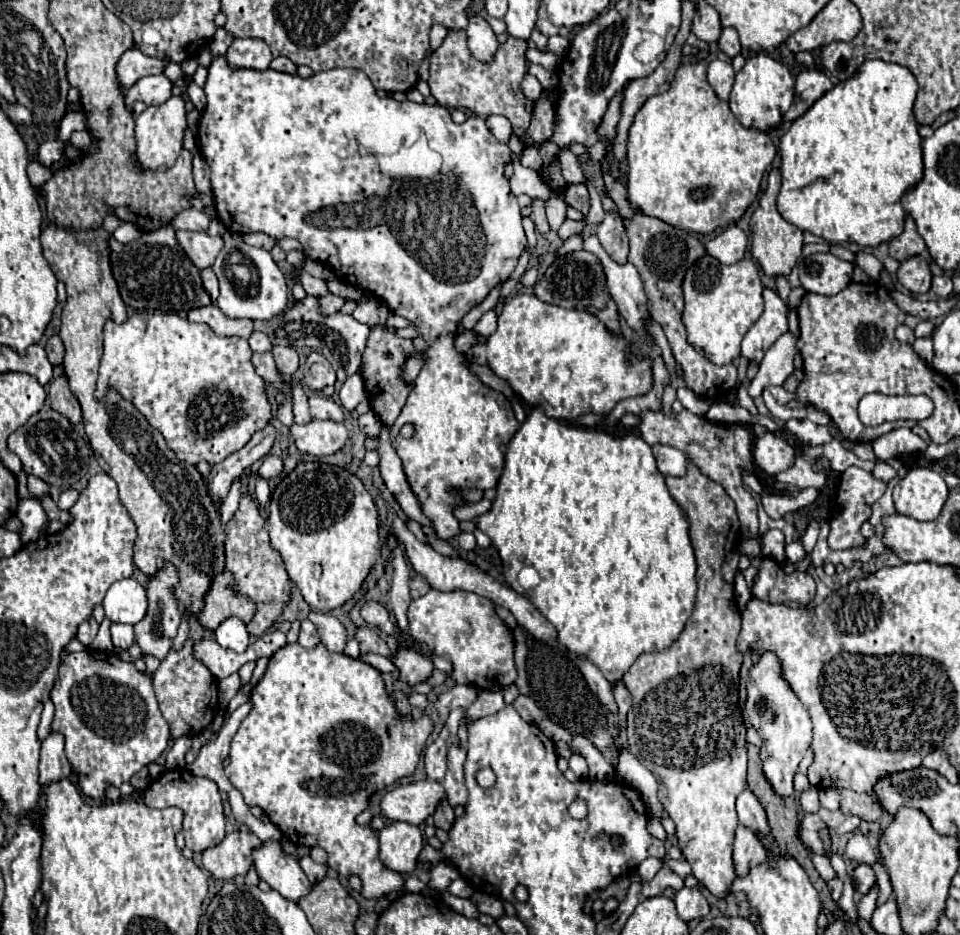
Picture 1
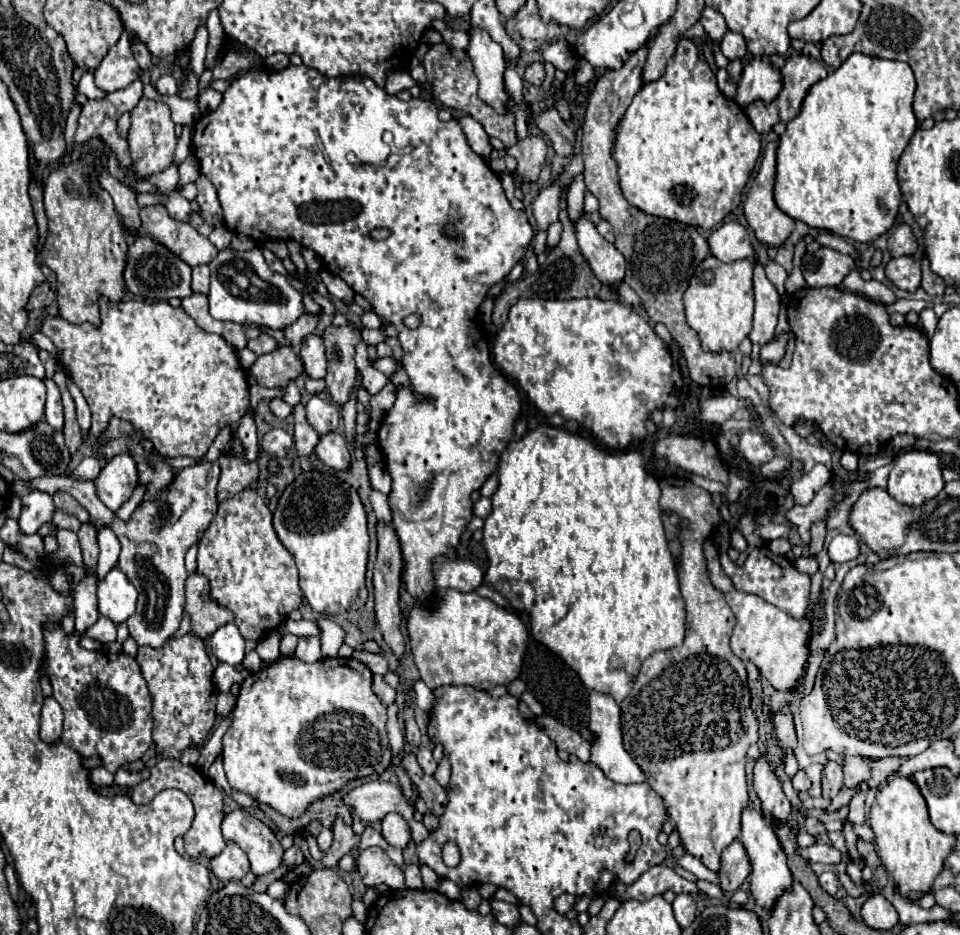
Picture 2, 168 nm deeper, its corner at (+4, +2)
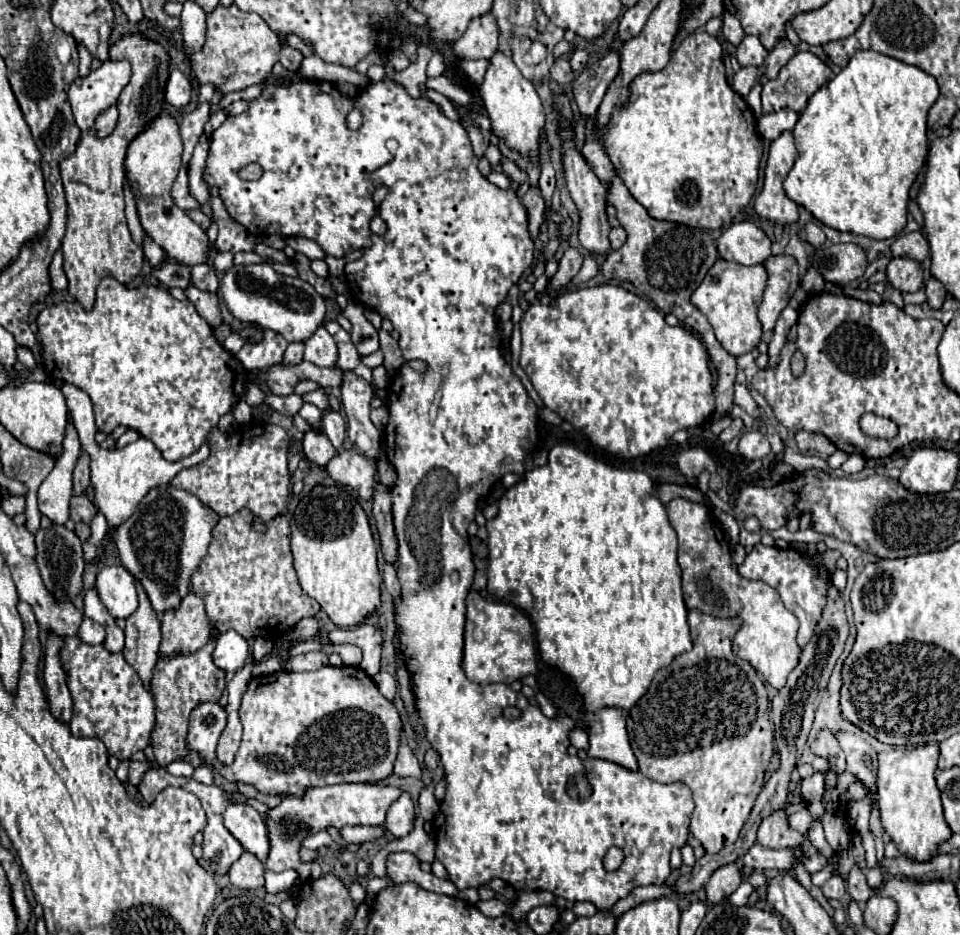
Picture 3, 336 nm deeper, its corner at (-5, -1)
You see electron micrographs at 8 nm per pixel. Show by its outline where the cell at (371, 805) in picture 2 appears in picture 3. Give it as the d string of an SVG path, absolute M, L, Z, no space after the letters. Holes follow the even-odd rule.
M345 783L345 785L325 785L309 787L303 797L283 795L277 807L267 809L265 825L269 837L269 855L265 867L271 871L299 869L299 849L301 841L309 835L325 831L327 827L345 827L345 825L383 825L389 805L401 795L399 787L389 785L365 785L365 783Z

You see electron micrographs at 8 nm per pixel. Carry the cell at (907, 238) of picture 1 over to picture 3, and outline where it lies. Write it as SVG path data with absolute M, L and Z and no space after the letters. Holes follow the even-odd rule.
M921 231L903 233L891 245L891 253L893 257L909 257L923 263L929 257L929 243Z

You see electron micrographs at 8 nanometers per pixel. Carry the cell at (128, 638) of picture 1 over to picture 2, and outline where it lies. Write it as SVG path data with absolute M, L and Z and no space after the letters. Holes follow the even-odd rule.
M104 616L98 618L98 622L88 628L86 636L102 642L102 644L108 644L108 642L116 642L116 624L112 620L106 620Z

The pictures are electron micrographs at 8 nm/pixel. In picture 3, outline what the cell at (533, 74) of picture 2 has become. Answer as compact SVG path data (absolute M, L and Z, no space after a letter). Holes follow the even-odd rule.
M559 57L555 61L555 65L551 67L551 79L557 81L559 85L567 85L567 83L571 83L575 79L575 71L571 69L567 57Z

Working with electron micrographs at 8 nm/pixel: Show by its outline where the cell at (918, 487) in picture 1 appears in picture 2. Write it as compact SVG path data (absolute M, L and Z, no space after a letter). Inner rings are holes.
M910 450L896 458L888 478L888 494L906 506L922 506L944 488L940 458L934 452Z

